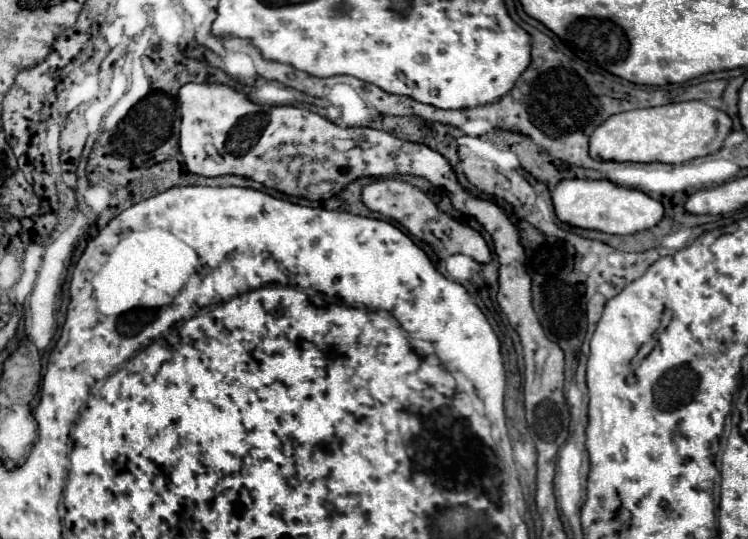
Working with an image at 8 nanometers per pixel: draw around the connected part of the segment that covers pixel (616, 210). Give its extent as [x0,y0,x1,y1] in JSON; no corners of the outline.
[553,180,665,234]

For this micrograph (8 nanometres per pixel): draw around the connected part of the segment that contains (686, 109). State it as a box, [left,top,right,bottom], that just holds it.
[589,100,731,164]

